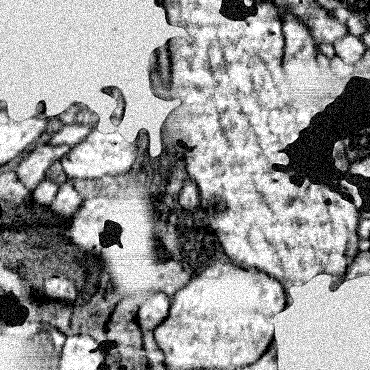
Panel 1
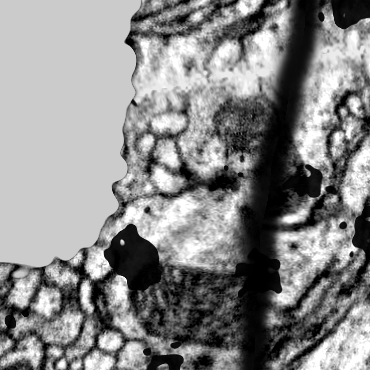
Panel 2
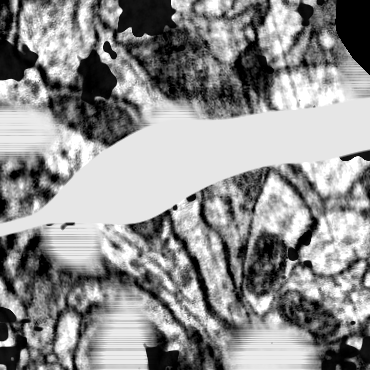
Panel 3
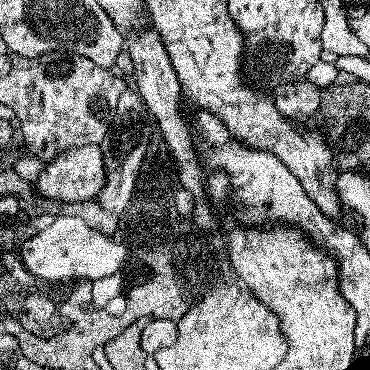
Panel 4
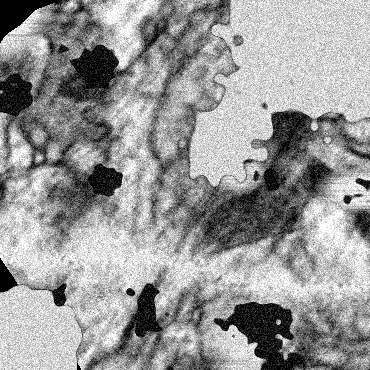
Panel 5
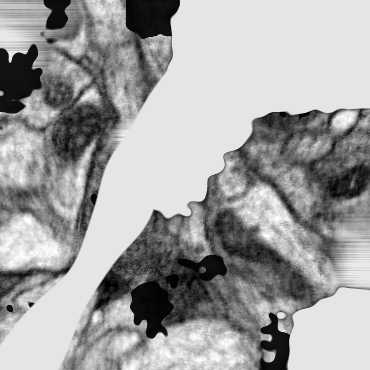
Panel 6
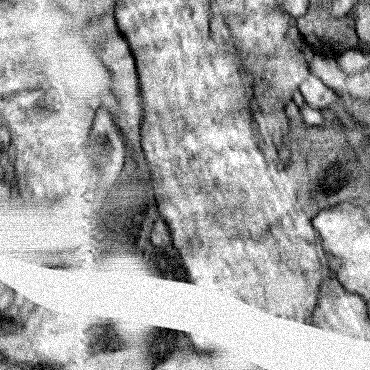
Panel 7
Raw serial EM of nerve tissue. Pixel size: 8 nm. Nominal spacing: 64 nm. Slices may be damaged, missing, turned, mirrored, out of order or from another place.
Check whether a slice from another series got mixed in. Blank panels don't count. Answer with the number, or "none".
2

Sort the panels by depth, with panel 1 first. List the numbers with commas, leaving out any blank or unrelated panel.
1, 7, 5, 4, 6, 3

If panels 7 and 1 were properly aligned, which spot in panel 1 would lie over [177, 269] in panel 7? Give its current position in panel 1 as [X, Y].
[203, 230]

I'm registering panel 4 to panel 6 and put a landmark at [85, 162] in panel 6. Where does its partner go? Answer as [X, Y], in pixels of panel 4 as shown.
[132, 170]

